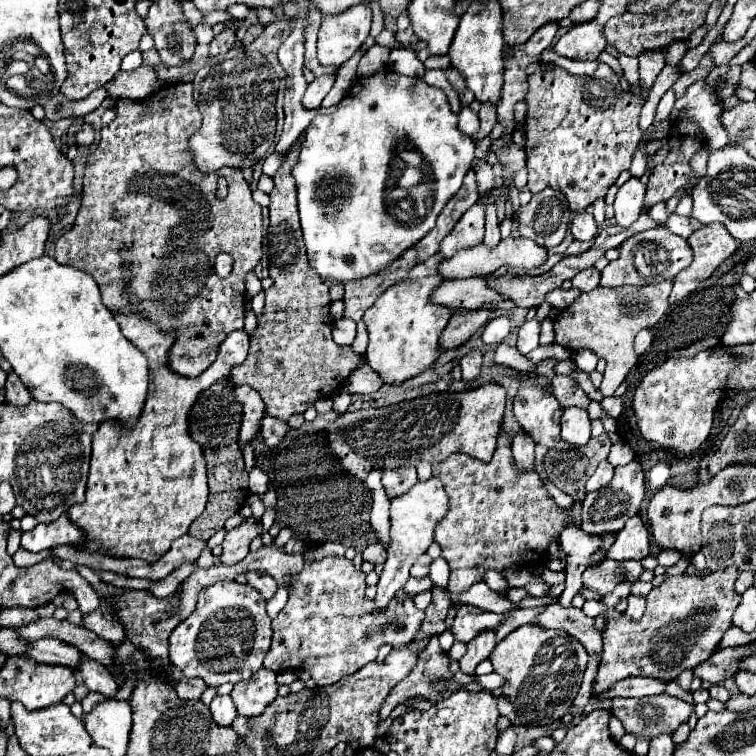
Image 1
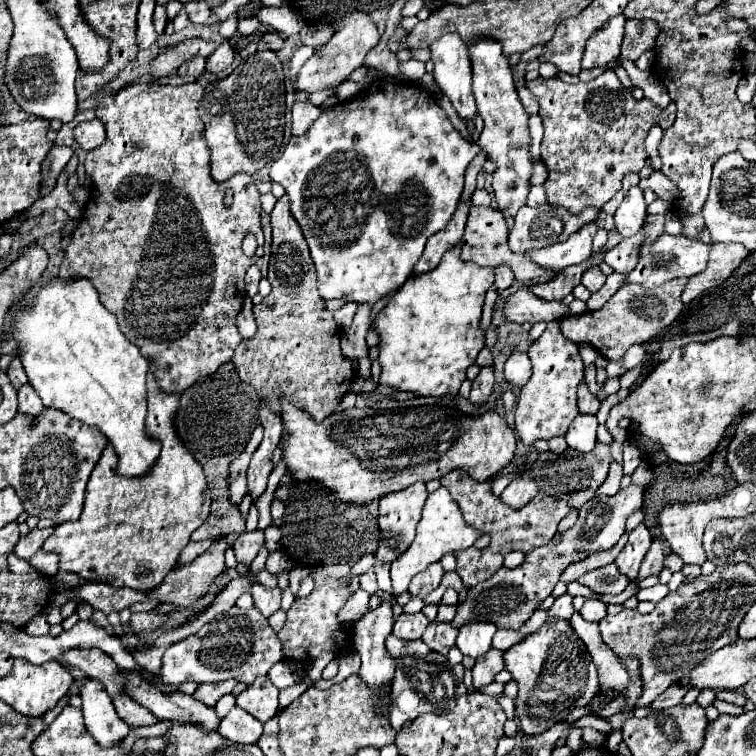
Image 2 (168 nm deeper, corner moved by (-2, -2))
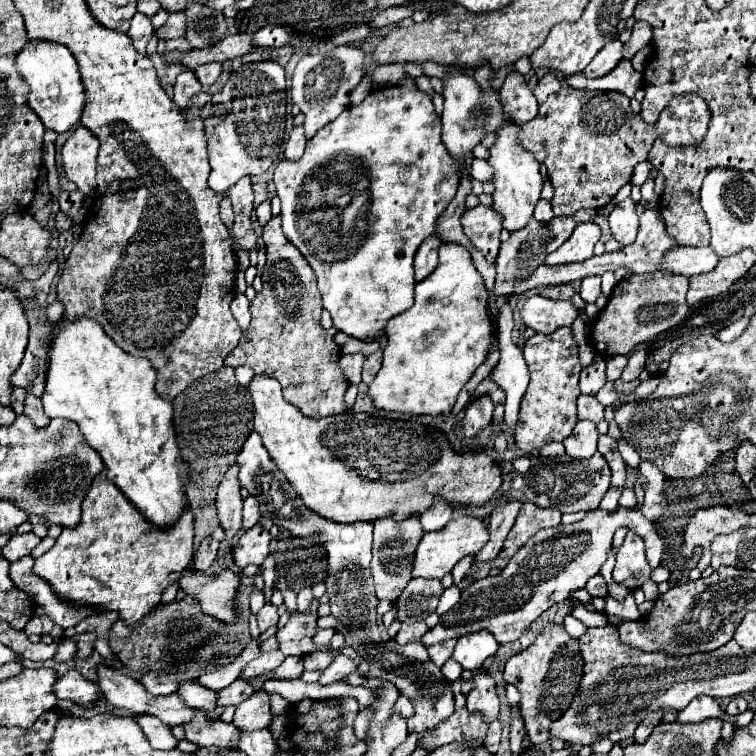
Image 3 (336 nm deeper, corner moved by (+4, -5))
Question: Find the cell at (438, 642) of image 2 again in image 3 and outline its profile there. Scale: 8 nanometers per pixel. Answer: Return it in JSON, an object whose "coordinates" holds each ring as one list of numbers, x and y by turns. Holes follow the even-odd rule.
{"coordinates":[[445,640,445,642,439,642,439,644,431,644,427,648,431,660,437,664,437,666,443,666,451,654,453,654,453,648,455,648,455,640]]}

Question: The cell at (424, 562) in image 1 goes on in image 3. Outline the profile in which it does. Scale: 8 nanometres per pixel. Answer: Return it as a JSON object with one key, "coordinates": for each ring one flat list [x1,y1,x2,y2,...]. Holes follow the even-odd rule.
{"coordinates":[[413,578,397,600,397,618,401,622,425,620,427,614,435,612,441,592,441,580]]}

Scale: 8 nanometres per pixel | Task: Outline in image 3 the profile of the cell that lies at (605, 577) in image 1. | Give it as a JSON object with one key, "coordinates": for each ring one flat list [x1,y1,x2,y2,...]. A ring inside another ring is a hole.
{"coordinates":[[595,574,593,578,589,578,585,590,591,594,591,596,601,596,601,598,607,598,607,582,601,574]]}

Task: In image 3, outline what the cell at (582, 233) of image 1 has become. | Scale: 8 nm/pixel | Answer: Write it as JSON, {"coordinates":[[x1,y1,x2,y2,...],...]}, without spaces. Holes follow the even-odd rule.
{"coordinates":[[597,224,577,226,573,234,565,240,565,244,545,258,545,264,557,266,557,264,569,264,569,262,583,262,591,258,593,246,599,240,599,236,601,236,601,230]]}

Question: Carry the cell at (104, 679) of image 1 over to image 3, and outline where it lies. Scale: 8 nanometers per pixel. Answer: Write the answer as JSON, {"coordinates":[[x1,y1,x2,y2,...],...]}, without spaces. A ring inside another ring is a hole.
{"coordinates":[[149,714,135,716,135,722,141,726,145,738,149,744,157,750,173,750,177,746,177,740,171,736,171,728,165,726,159,718,153,718]]}

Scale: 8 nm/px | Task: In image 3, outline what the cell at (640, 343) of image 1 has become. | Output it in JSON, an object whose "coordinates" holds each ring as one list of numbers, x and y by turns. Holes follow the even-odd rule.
{"coordinates":[[627,356,607,358,607,380,617,380,625,366,627,366]]}

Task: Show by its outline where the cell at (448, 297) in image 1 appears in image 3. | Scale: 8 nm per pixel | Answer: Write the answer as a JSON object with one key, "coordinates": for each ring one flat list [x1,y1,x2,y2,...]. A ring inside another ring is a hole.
{"coordinates":[[531,296,521,308,521,318,527,328,549,334,561,326,571,326,577,318,577,308,569,300,547,300,543,296]]}

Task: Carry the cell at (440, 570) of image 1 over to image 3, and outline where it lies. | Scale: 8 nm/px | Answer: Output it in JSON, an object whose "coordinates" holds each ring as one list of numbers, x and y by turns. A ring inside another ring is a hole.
{"coordinates":[[449,586,447,590,443,590,443,594,441,594,441,598,439,598,437,614,445,614,457,600,459,600,459,590,457,590,457,586]]}

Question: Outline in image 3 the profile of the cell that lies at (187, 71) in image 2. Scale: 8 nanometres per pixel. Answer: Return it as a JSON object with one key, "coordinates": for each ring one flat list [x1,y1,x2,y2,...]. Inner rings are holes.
{"coordinates":[[185,70,185,72,181,72,179,76,177,76,177,80,175,80,175,96,173,96,173,100,181,106,181,108,187,108,189,106,189,98,193,96,193,94,197,94,201,90,201,84,199,84,199,80,195,78,195,74,191,72,191,70]]}

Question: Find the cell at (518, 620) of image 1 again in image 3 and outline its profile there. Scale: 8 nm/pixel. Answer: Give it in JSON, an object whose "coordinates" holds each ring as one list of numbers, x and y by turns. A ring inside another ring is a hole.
{"coordinates":[[569,614,569,616,565,616,563,626,565,626,567,634,569,634,569,636,573,636,573,638,579,638,579,634,583,634,583,632,587,630,587,628,585,628,577,618,573,618,571,614]]}

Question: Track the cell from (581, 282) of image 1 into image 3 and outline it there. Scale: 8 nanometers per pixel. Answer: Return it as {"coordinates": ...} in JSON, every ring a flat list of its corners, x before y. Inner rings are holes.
{"coordinates":[[587,276,583,282,581,282,581,290,579,290,581,298,585,302,595,302,601,294,601,276]]}

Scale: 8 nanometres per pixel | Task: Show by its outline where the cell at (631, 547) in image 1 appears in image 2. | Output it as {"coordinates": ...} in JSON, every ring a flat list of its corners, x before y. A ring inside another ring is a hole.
{"coordinates":[[639,525,639,527,635,527,629,533,627,545,623,547,623,551,619,553,619,557,615,559,615,565,619,567,619,571,629,581,635,581,637,579,641,561,643,561,645,553,649,551,649,545,651,545,651,533,649,533,649,529,645,525]]}

